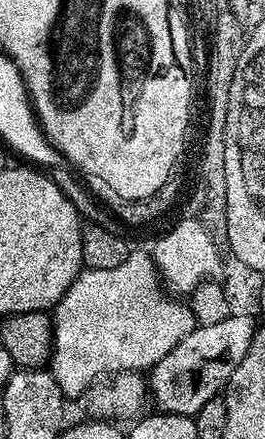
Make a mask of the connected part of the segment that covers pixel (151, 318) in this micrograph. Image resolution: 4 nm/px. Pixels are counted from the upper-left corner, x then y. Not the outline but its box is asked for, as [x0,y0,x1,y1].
[49,252,196,399]

